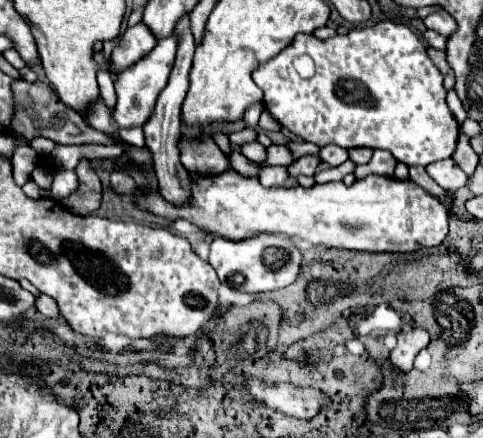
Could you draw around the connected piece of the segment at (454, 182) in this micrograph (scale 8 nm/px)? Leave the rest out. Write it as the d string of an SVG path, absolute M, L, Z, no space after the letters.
M453 158L433 162L427 166L427 174L443 188L449 192L455 192L457 188L467 184L467 174L453 162Z

